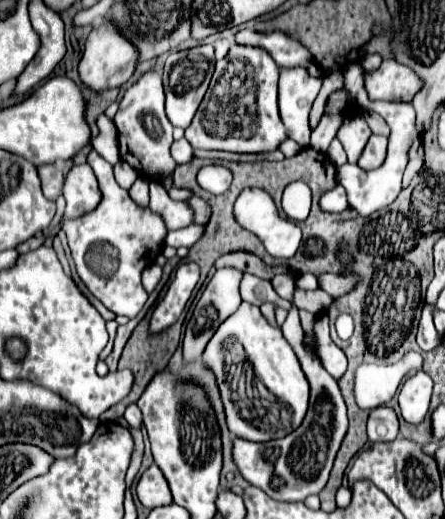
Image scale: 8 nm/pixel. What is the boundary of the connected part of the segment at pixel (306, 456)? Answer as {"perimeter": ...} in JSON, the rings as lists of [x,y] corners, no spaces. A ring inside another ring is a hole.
{"perimeter":[[[279,274],[272,278],[271,284],[282,299],[290,299],[291,309],[281,329],[283,329],[285,339],[291,343],[295,355],[299,357],[301,367],[309,379],[309,385],[311,385],[309,411],[301,427],[283,439],[275,439],[267,443],[253,443],[241,437],[233,437],[231,455],[243,479],[263,489],[271,499],[305,501],[305,497],[319,493],[329,479],[333,459],[339,451],[343,435],[347,433],[347,407],[341,397],[337,381],[323,369],[315,353],[307,353],[303,349],[303,329],[299,323],[299,310],[291,300],[295,288],[294,280],[288,275]]]}

